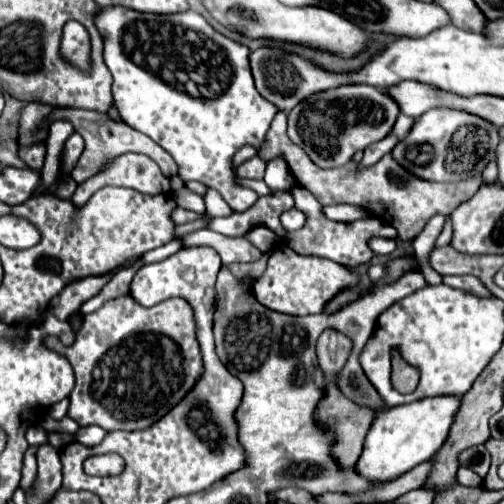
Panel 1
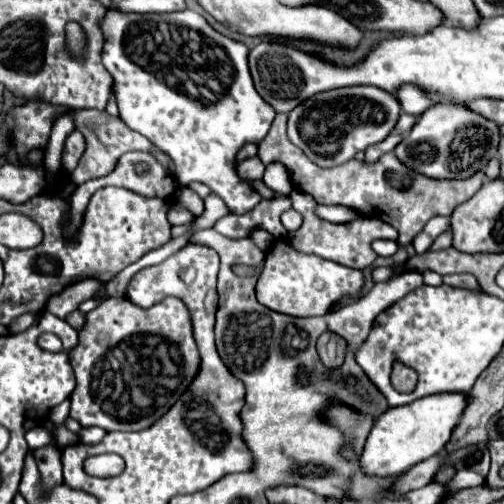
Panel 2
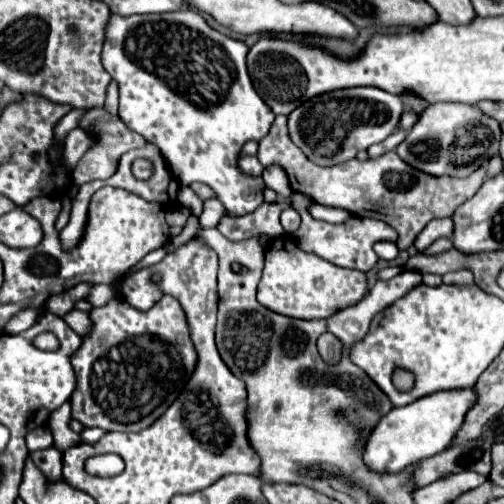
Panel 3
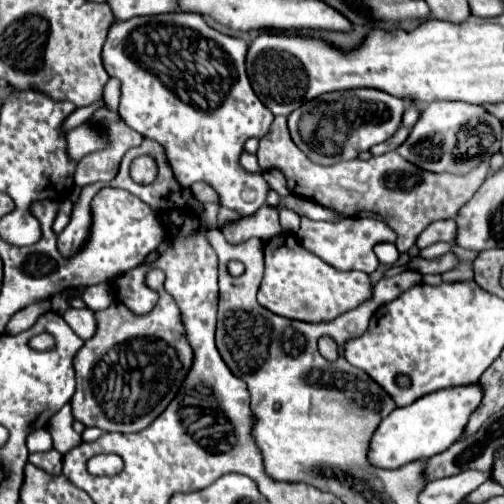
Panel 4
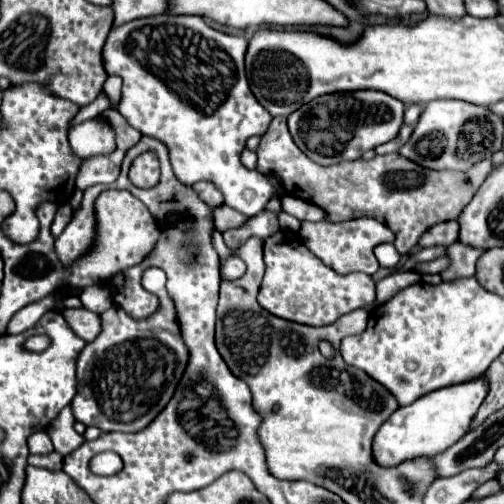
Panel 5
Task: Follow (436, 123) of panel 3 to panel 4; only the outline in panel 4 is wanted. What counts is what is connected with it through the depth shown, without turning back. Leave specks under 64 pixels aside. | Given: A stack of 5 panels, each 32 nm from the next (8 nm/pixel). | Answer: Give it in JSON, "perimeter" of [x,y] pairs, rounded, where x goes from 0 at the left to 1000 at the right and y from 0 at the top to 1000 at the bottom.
{"perimeter":[[[857,202],[833,222],[833,234],[813,258],[810,278],[794,286],[786,302],[813,325],[849,341],[929,345],[992,298],[992,270],[992,238],[968,230],[968,222],[960,222],[956,210],[925,202]]]}

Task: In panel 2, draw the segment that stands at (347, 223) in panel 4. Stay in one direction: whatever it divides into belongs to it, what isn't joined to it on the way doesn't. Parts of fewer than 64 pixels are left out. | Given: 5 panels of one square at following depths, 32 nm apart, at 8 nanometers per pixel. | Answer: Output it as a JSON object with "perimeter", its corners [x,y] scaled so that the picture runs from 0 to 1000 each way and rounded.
{"perimeter":[[[583,373],[575,381],[575,393],[579,393],[579,413],[591,417],[595,425],[603,425],[603,444],[587,460],[575,464],[579,488],[591,500],[627,504],[635,512],[659,516],[659,520],[690,528],[690,532],[726,532],[726,528],[738,528],[738,520],[746,512],[746,504],[734,492],[738,476],[746,476],[746,472],[786,476],[790,472],[790,460],[774,444],[766,444],[766,440],[758,440],[750,433],[706,433],[706,437],[683,440],[683,444],[659,444],[659,440],[635,433],[627,425],[631,401],[611,381],[599,381],[599,377]]]}

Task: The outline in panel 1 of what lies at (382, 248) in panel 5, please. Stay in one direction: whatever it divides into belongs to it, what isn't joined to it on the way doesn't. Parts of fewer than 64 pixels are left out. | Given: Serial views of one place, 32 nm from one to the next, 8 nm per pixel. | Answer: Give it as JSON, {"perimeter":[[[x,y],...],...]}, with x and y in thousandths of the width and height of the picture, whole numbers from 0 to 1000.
{"perimeter":[[[746,468],[746,472],[734,472],[730,488],[746,504],[778,504],[786,496],[786,476],[778,476],[778,472],[750,472]]]}

